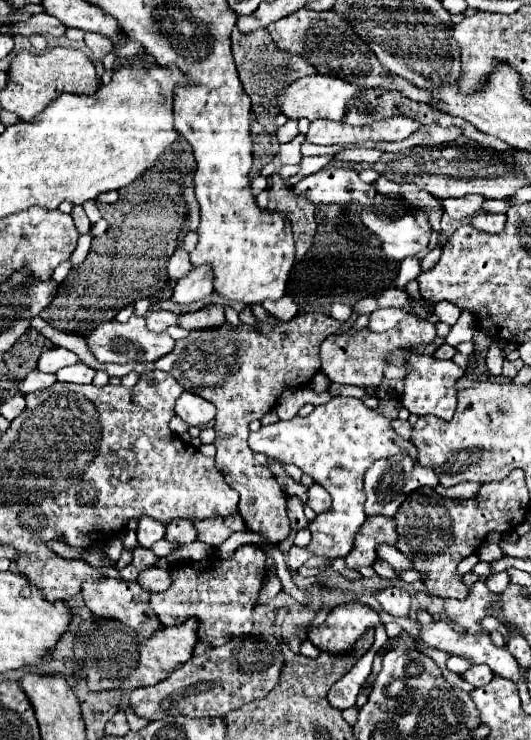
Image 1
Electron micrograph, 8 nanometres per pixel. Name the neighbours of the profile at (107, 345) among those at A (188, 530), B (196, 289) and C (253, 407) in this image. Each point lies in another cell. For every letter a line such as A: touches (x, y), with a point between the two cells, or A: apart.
A: apart
B: apart
C: touches (125, 363)

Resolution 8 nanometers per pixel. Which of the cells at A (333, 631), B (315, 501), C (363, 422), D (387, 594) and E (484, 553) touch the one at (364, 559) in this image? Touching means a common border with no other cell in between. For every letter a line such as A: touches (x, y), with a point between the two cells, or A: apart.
A: apart
B: apart
C: touches (354, 537)
D: apart
E: apart

